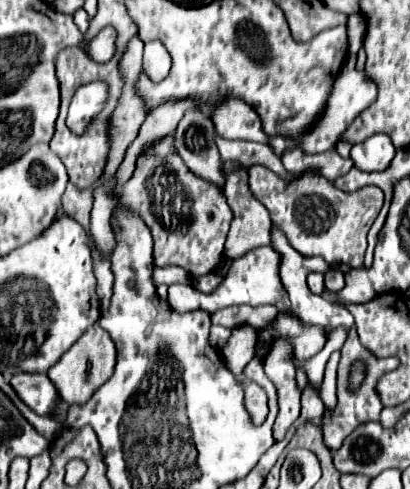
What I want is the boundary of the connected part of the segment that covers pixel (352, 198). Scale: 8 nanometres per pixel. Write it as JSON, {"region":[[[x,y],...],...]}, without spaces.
{"region":[[[261,165],[249,169],[249,189],[267,207],[271,221],[281,227],[295,251],[305,257],[323,257],[329,265],[347,261],[353,269],[363,267],[367,231],[383,207],[381,189],[369,185],[355,193],[345,193],[329,181],[309,181],[309,175],[293,183],[281,183],[273,171]]]}

